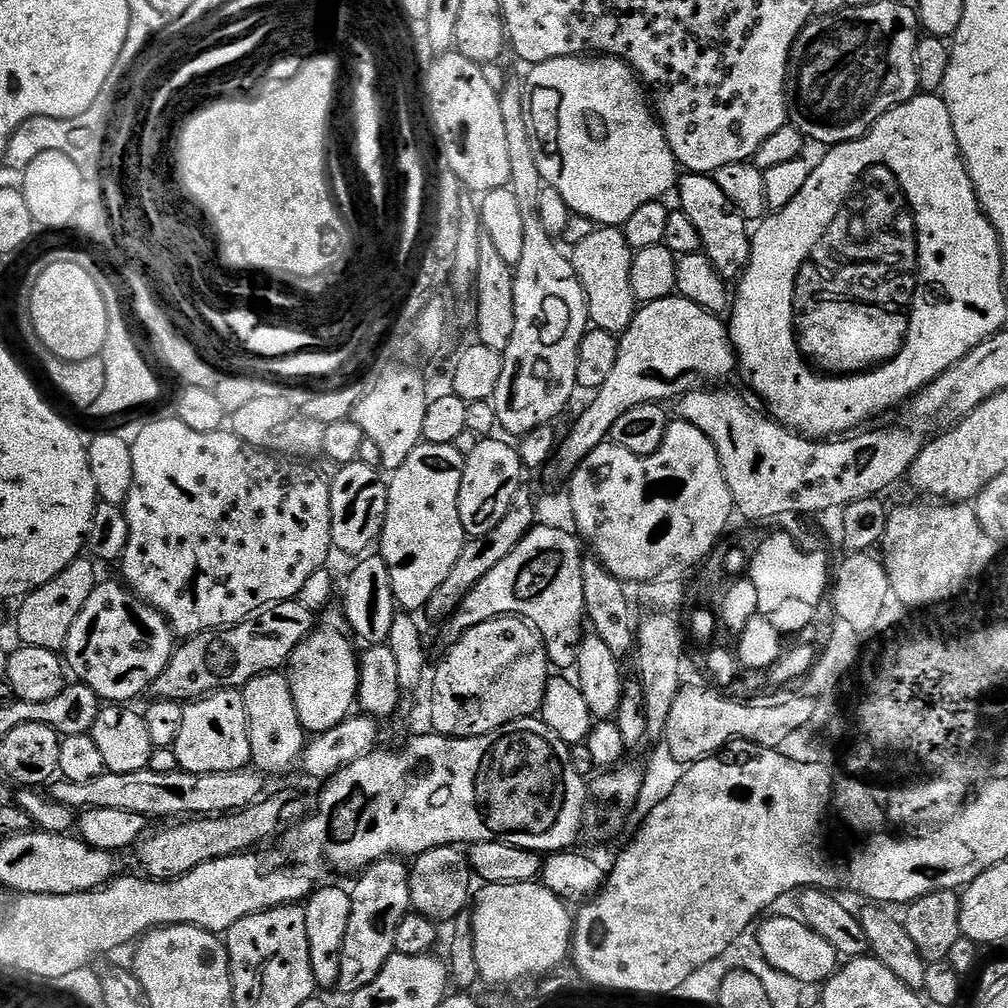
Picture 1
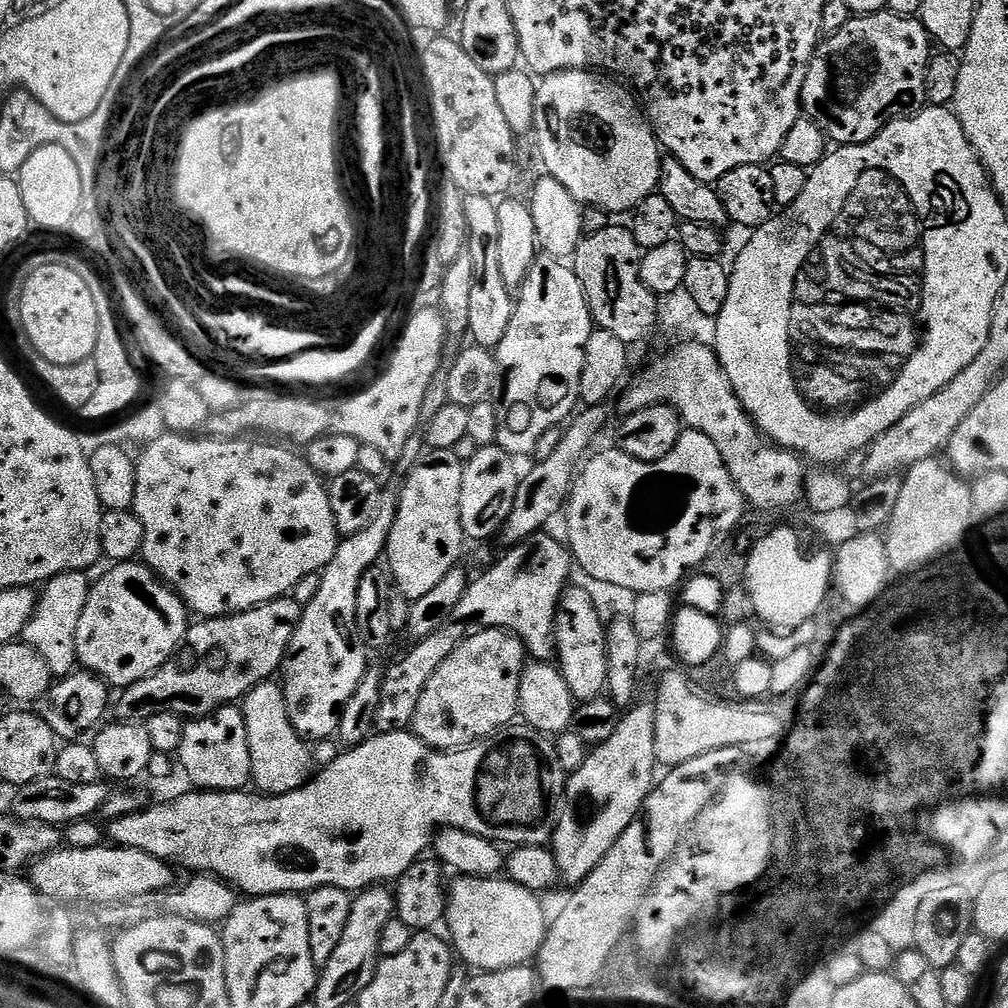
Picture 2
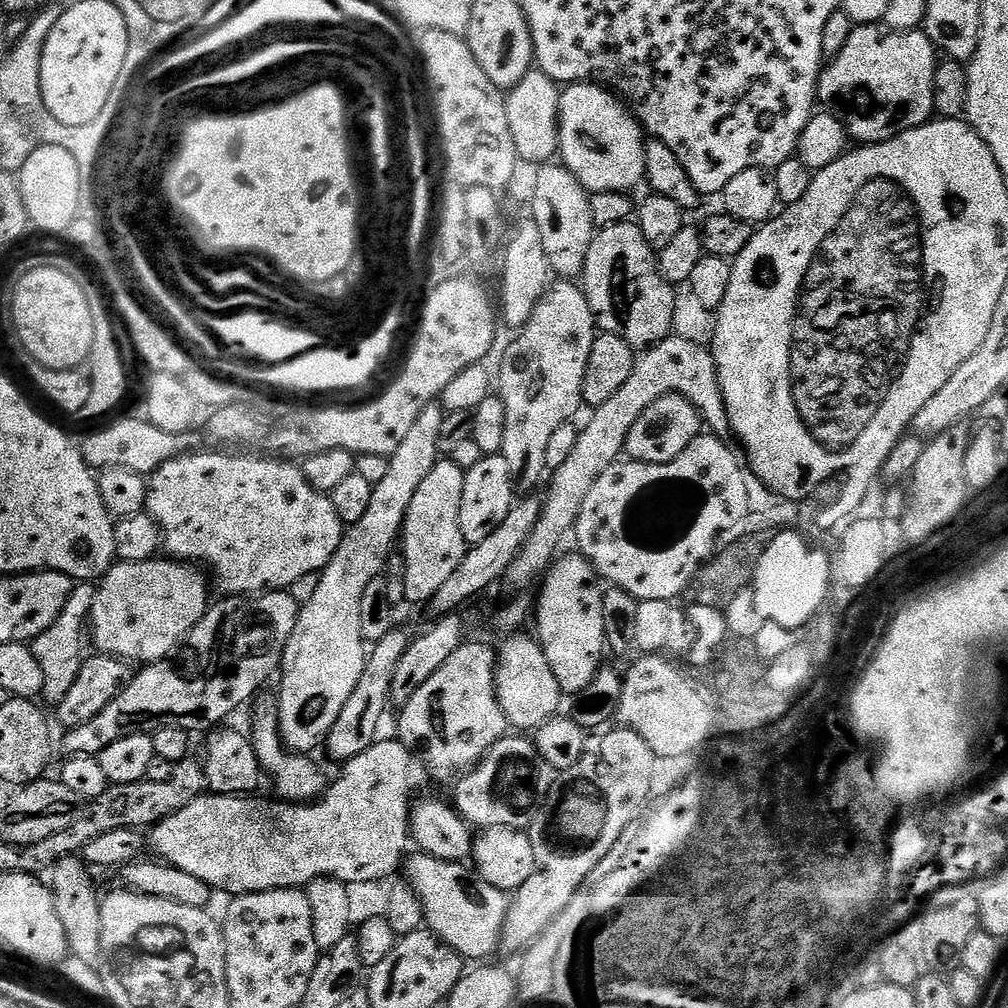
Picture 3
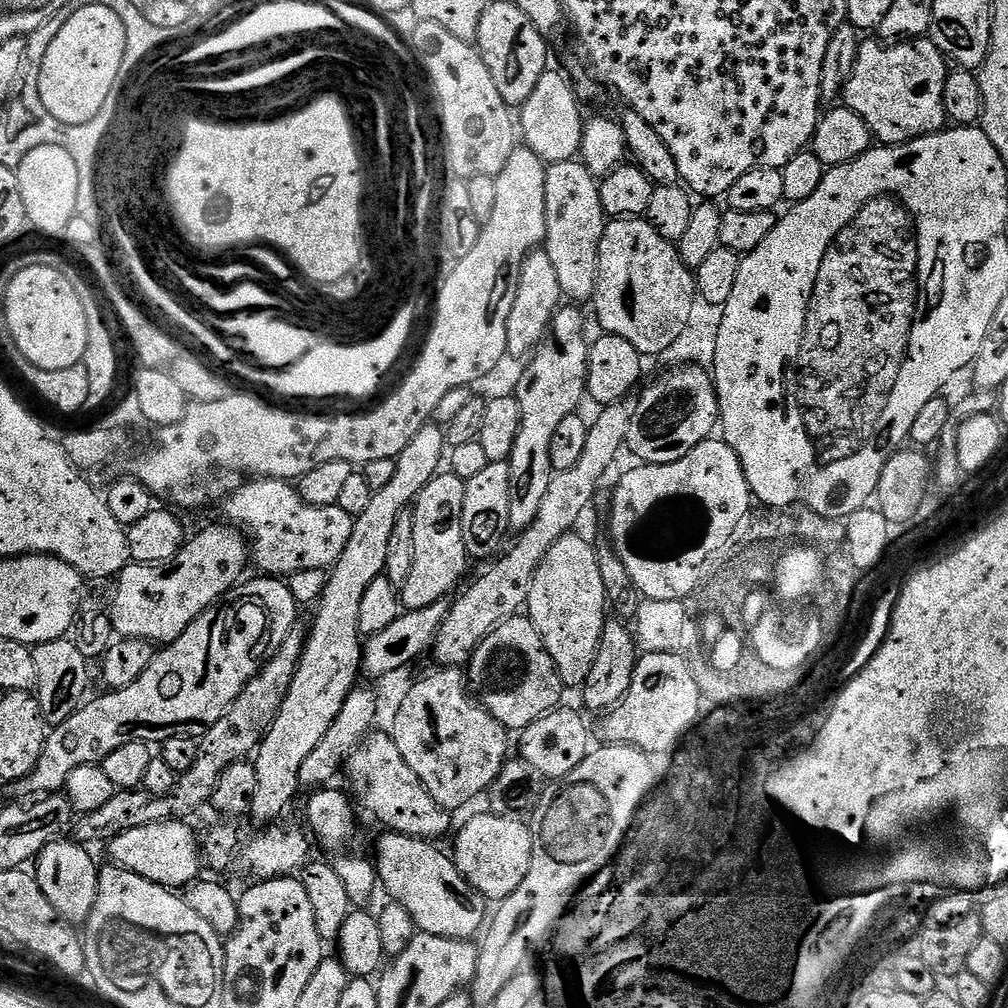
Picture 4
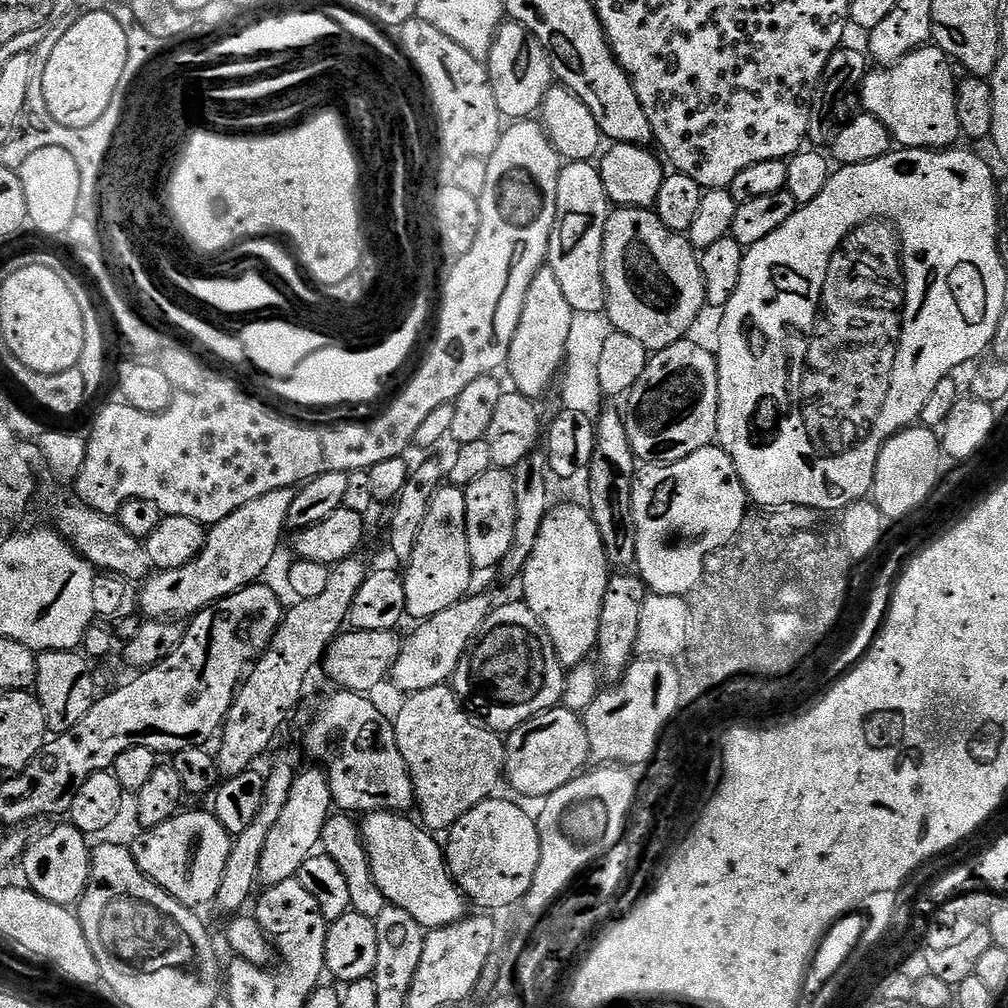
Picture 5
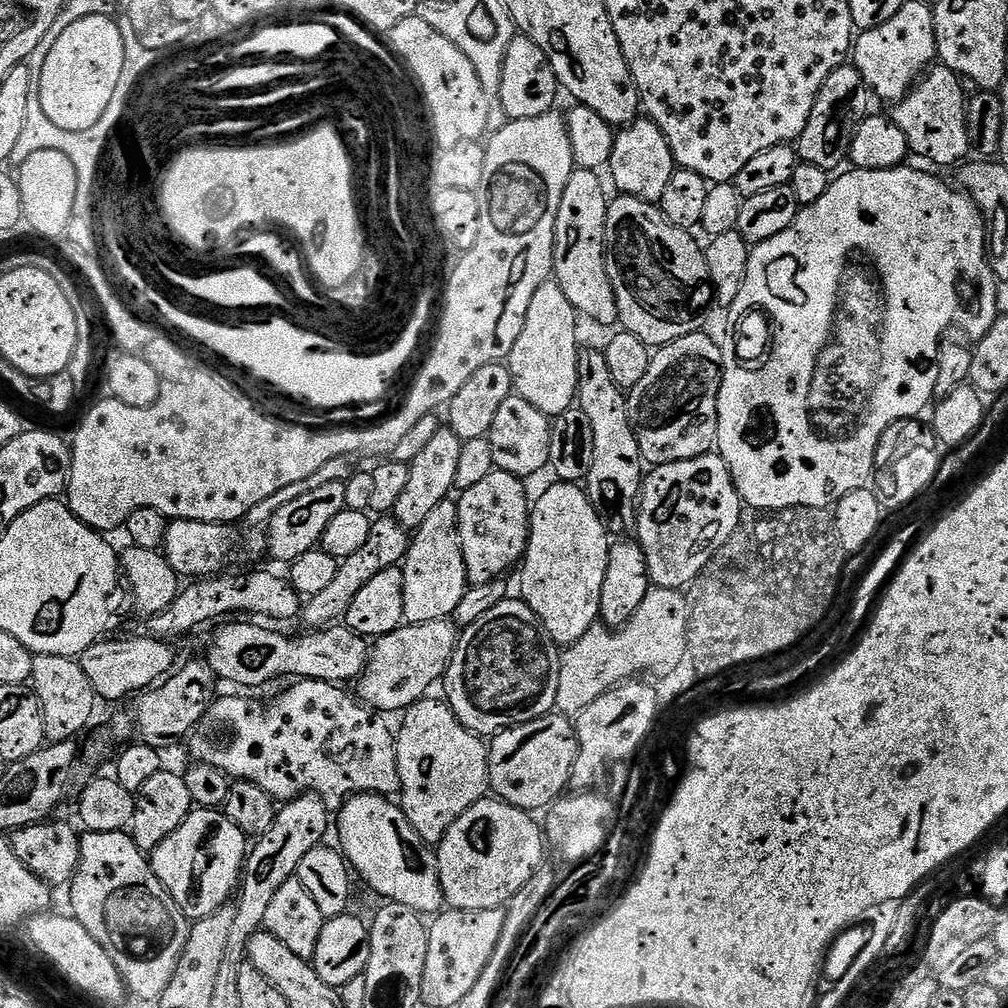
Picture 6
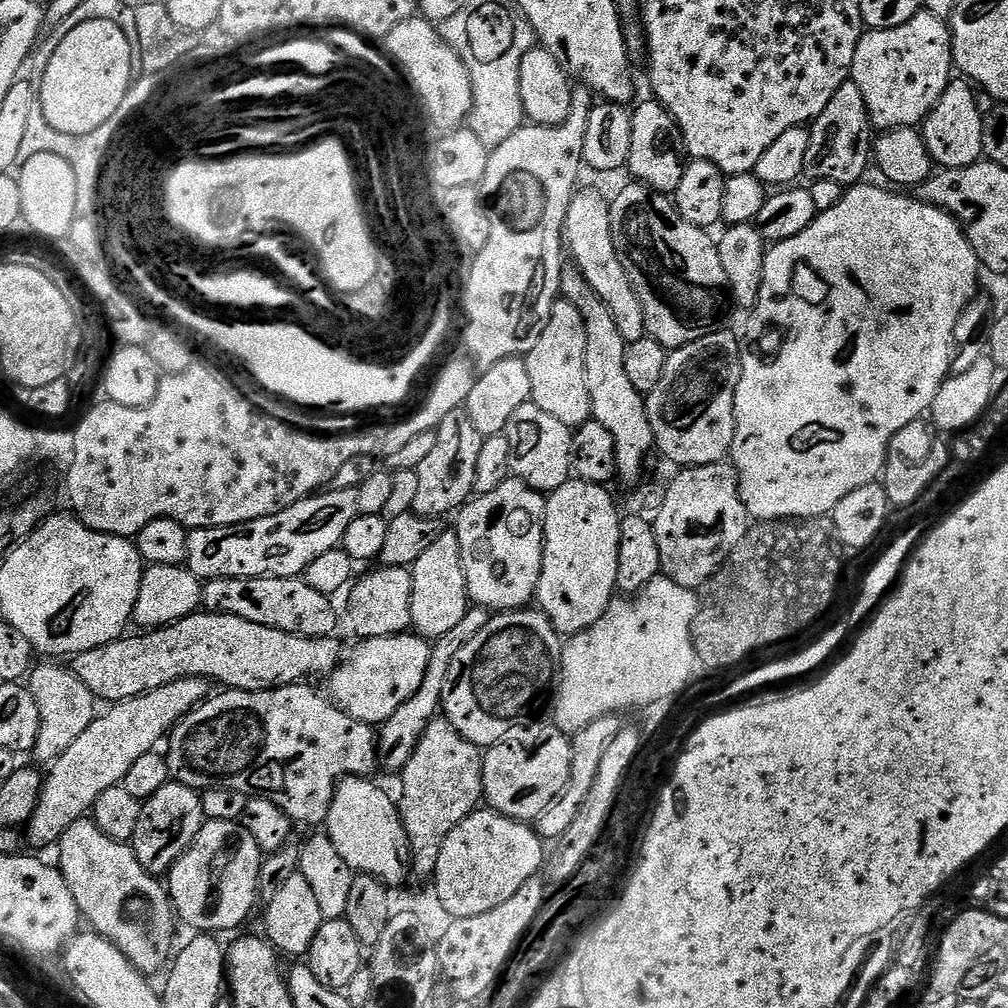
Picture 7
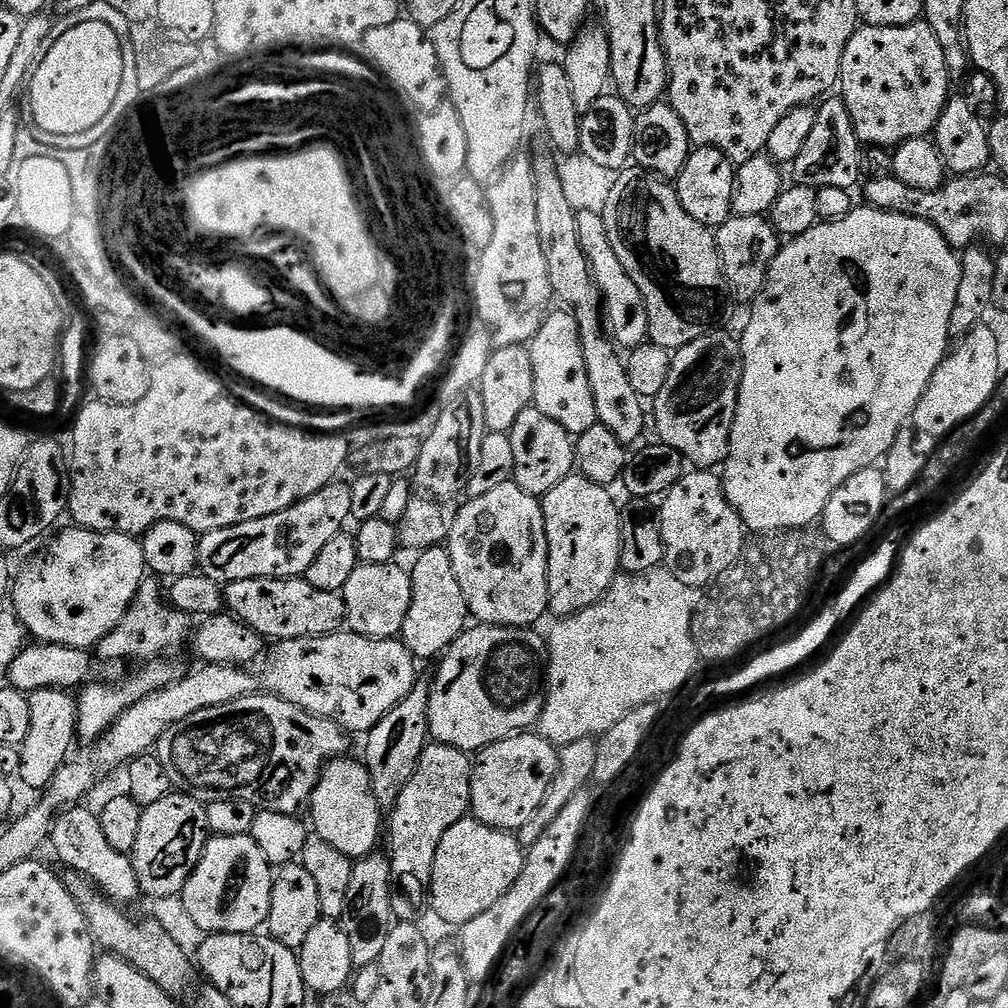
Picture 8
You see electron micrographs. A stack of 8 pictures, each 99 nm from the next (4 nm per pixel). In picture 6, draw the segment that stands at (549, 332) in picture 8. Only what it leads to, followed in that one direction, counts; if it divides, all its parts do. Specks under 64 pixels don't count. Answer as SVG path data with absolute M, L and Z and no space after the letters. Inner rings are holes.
M549 278L542 286L538 286L538 294L530 298L530 310L526 314L526 326L522 326L522 334L518 334L518 342L514 342L514 350L507 358L507 366L512 375L512 386L515 395L521 396L530 406L542 410L542 414L549 418L562 415L570 410L578 400L580 390L580 354L582 345L576 341L576 307L562 294L562 286Z

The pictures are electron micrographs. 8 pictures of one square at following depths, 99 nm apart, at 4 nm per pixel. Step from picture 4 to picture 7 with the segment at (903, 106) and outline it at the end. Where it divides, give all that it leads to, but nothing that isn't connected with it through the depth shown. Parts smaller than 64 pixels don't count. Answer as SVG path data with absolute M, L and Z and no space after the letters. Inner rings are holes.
M956 78L938 98L938 102L922 125L926 150L932 155L933 165L940 168L961 168L970 166L983 157L982 150L982 108L976 105L977 93L967 79Z

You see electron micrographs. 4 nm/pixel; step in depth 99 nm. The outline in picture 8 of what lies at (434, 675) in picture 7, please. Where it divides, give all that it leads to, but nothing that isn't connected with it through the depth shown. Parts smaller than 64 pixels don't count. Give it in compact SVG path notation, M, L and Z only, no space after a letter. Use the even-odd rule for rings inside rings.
M417 679L416 685L391 708L384 717L366 734L362 763L370 774L372 789L381 809L390 810L398 802L402 790L416 772L422 758L422 750L430 743L428 730L428 703L430 702L430 684L427 679Z

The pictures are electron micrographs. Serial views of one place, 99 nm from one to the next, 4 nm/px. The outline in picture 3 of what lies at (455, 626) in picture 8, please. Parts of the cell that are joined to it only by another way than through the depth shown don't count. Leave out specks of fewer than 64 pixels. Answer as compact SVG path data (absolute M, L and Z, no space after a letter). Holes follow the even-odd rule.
M441 458L426 474L422 486L418 486L418 494L414 494L414 502L410 502L410 510L404 519L402 548L404 544L404 585L405 601L410 605L427 605L442 590L442 586L450 579L450 574L458 570L462 562L466 545L460 511L462 510L462 490L464 489L465 469L459 468L451 458Z

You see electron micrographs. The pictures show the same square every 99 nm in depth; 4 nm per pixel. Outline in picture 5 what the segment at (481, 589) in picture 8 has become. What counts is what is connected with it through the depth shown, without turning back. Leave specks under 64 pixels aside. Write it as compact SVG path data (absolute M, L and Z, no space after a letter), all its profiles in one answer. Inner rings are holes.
M492 467L482 474L482 478L474 478L464 489L466 494L466 542L470 546L470 558L473 569L499 569L510 550L510 542L514 542L514 478L506 468Z

